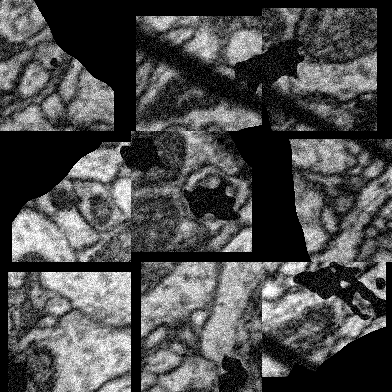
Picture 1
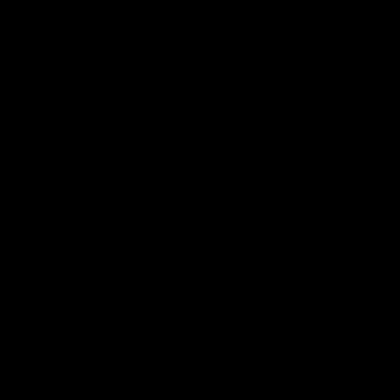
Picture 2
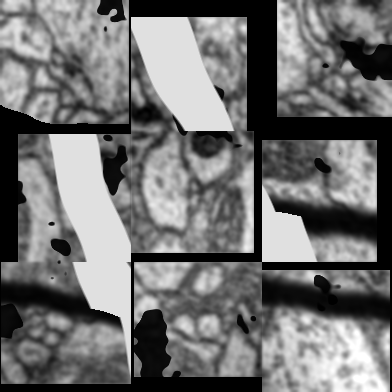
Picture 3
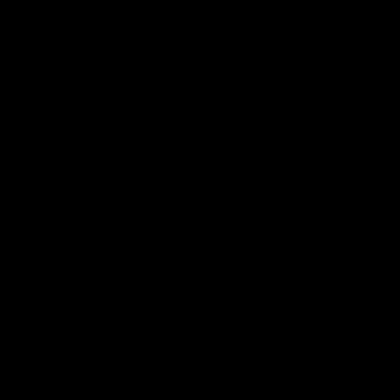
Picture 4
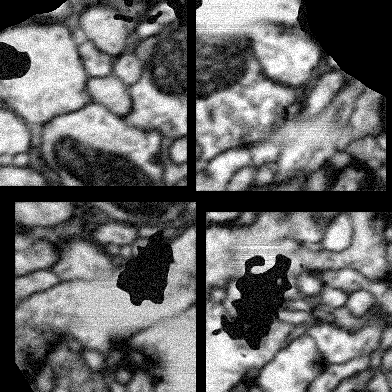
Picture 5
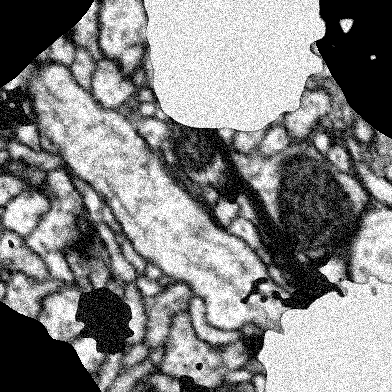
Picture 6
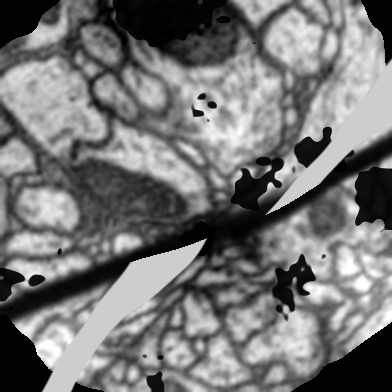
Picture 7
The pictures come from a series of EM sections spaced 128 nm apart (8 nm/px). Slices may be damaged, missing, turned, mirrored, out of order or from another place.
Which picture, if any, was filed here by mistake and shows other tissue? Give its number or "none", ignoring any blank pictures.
none

